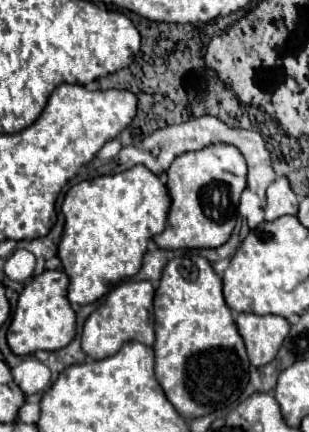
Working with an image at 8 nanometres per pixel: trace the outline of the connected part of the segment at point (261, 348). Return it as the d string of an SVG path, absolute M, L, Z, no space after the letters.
M239 313L237 327L245 341L249 361L257 367L271 363L283 345L283 339L289 335L289 323L279 315Z

